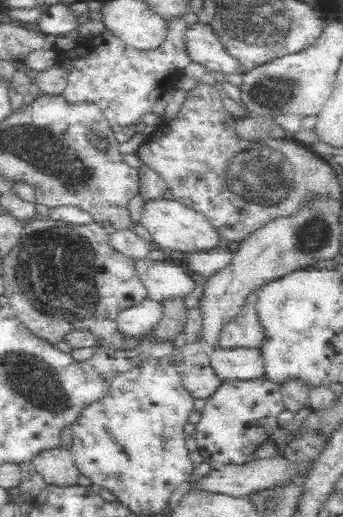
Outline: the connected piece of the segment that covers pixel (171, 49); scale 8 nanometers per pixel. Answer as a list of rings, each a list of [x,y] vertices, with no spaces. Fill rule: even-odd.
[[[181,17],[164,19],[163,22],[166,25],[165,38],[153,50],[129,47],[103,30],[99,35],[80,38],[72,49],[60,52],[57,65],[65,72],[66,79],[61,96],[71,104],[91,103],[97,106],[110,127],[132,127],[140,123],[142,116],[152,111],[159,97],[173,91],[183,77],[184,67],[191,63],[184,49],[184,32],[188,23]]]

